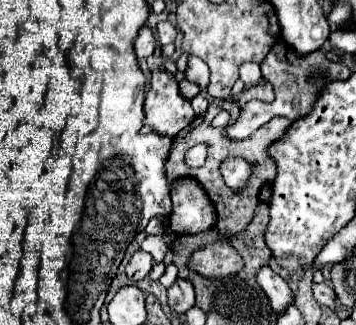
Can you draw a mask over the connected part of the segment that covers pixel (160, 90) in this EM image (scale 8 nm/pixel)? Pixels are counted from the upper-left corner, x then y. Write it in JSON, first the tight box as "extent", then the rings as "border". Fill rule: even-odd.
{"extent":[145,71,195,137],"border":[[[153,71],[151,89],[145,99],[145,125],[149,125],[153,131],[157,131],[161,135],[175,137],[179,131],[189,127],[193,123],[193,119],[195,119],[195,113],[193,113],[191,101],[179,93],[177,79],[173,75],[169,75],[167,71]]]}

